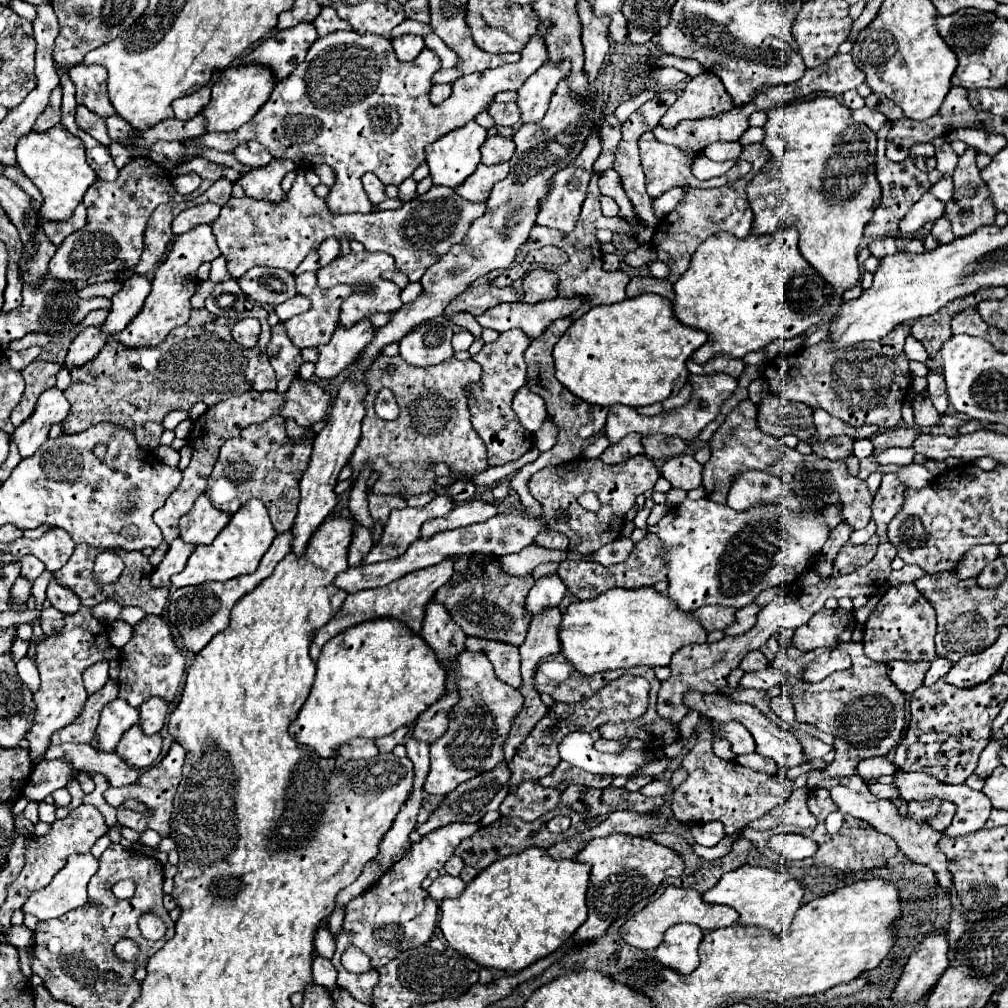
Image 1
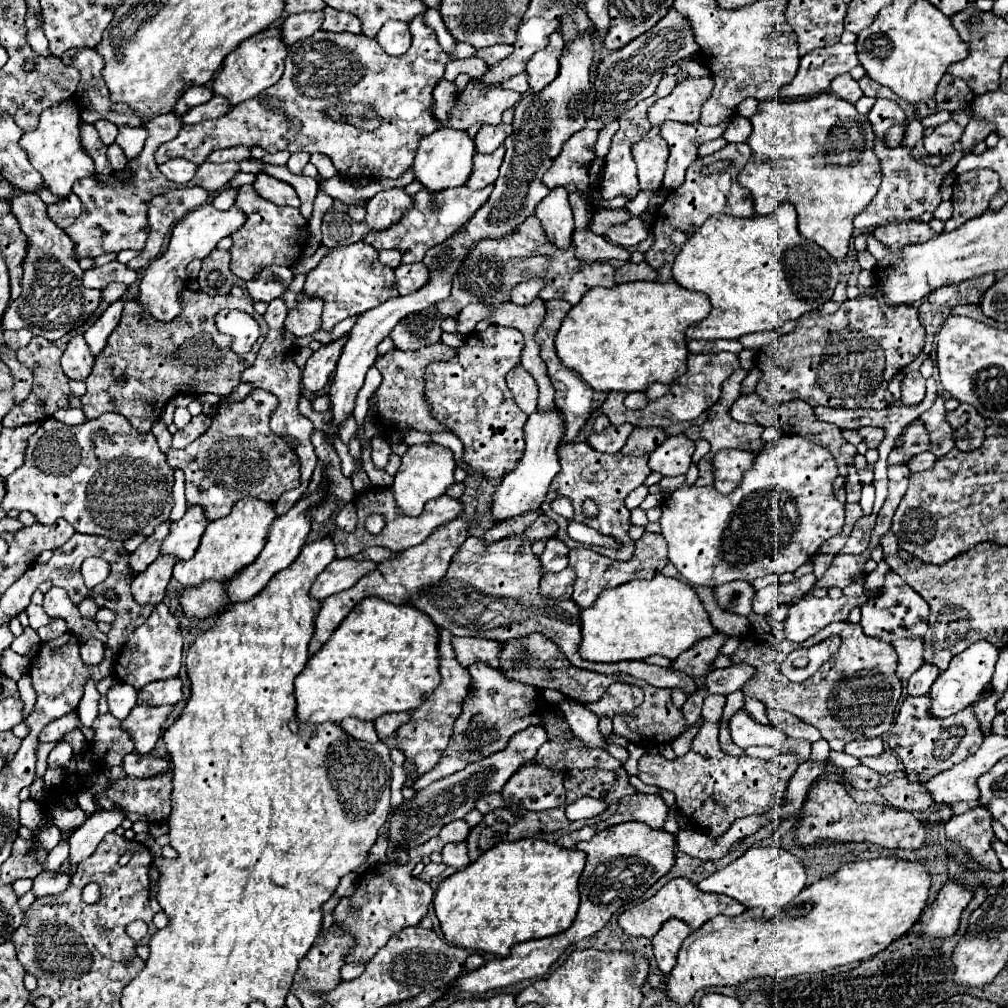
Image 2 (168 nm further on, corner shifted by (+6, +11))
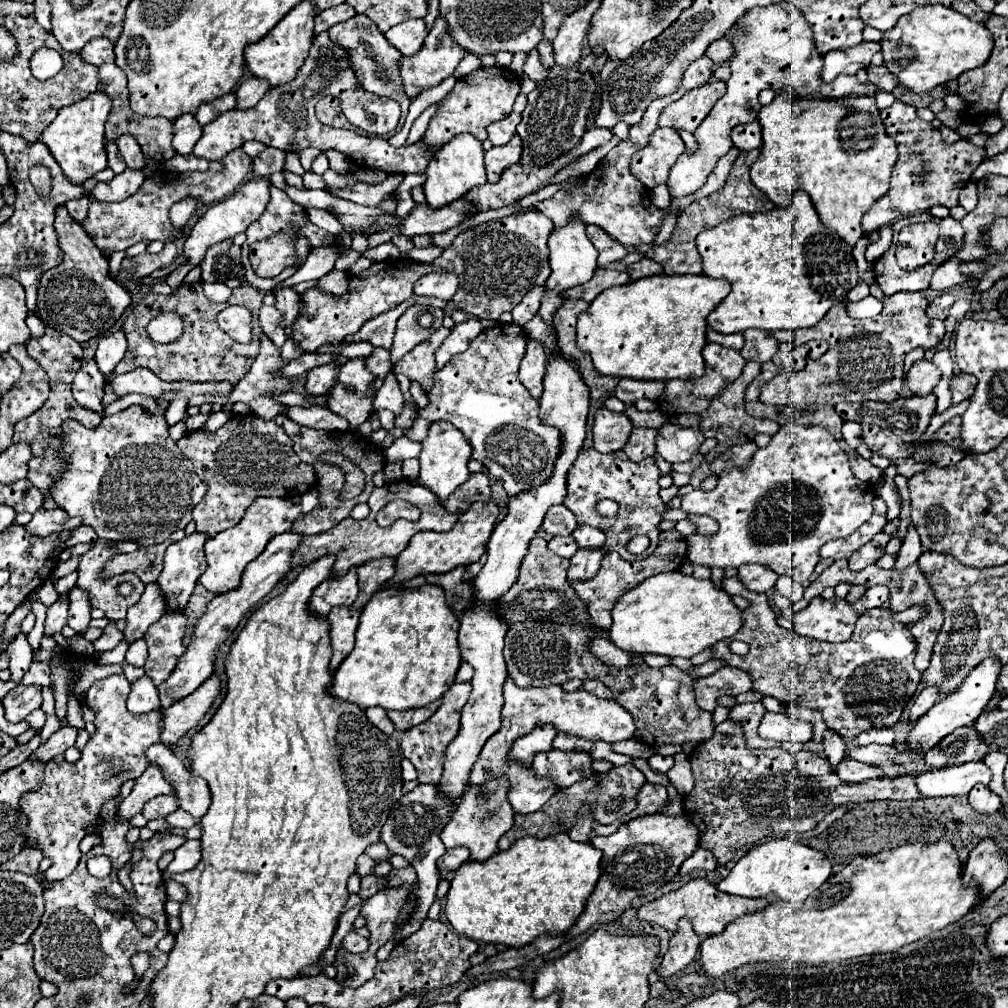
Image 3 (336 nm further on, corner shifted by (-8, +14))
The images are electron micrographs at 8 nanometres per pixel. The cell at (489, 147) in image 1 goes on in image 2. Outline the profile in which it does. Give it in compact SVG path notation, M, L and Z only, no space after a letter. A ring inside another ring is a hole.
M498 124L498 126L482 126L476 134L476 150L490 154L494 152L508 136L512 134L510 124Z

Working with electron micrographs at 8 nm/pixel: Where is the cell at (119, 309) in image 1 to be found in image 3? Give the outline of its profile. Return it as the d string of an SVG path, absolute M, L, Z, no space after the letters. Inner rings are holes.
M116 331L108 337L102 337L98 341L98 349L96 349L96 365L98 369L104 373L104 377L108 377L108 373L118 365L118 361L124 357L126 353L126 337L124 331Z

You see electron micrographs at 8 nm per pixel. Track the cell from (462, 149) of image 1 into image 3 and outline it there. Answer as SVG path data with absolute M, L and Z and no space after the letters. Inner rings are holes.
M460 133L460 135L452 137L452 141L448 141L430 161L430 165L426 169L426 177L428 179L424 183L424 193L426 193L428 205L432 205L432 207L448 205L450 201L456 201L464 193L468 193L468 189L472 189L476 185L484 185L486 171L484 171L482 141L476 137L470 137L470 133Z

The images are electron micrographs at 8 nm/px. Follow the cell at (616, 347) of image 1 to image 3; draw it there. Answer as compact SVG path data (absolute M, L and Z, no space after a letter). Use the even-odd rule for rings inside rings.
M652 275L652 277L644 277L638 281L630 281L628 285L622 287L610 287L604 293L600 293L600 297L596 297L590 307L578 317L580 319L580 327L576 329L576 345L578 349L582 349L584 353L588 353L592 357L592 363L596 367L598 373L608 375L608 377L618 377L618 379L638 379L638 381L654 381L654 379L662 379L662 381L670 381L670 379L696 379L704 375L704 357L702 357L702 347L706 345L706 317L710 315L710 311L730 293L730 285L724 279L712 279L706 275Z

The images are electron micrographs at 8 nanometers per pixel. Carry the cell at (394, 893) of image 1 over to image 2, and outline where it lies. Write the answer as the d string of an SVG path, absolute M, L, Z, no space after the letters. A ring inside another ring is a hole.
M454 820L450 824L446 824L440 834L432 840L428 840L422 846L412 848L410 854L410 862L406 866L392 866L392 864L378 864L376 870L368 870L364 872L360 878L360 886L356 888L356 892L348 898L342 898L340 904L336 906L334 914L336 914L336 922L344 924L344 930L354 936L358 940L356 948L352 948L352 952L348 954L346 962L368 962L382 946L386 946L386 942L400 932L406 926L416 926L428 912L428 904L432 902L432 888L430 884L418 880L412 876L412 868L424 858L430 856L436 850L442 850L448 842L462 842L468 836L470 828L466 824L466 820ZM350 908L358 908L356 914L350 912Z

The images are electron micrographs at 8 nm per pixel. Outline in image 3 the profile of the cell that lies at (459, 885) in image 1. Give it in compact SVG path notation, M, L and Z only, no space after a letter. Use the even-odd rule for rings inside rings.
M454 847L454 849L448 849L448 851L444 853L444 857L440 857L440 861L436 861L436 865L438 865L438 871L450 871L450 873L454 873L454 871L458 871L460 865L466 863L468 859L470 859L468 849L464 849L464 847Z

